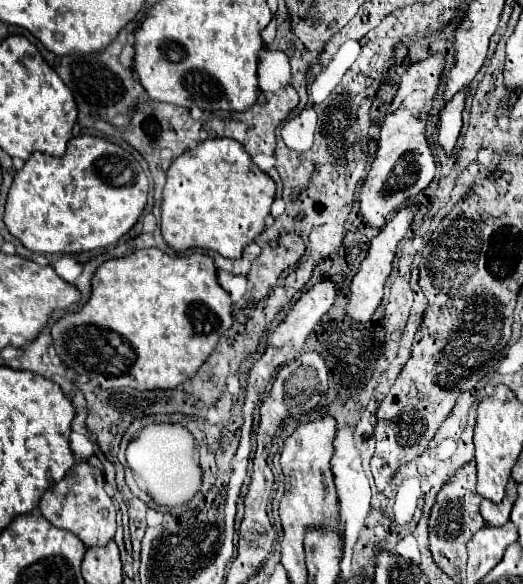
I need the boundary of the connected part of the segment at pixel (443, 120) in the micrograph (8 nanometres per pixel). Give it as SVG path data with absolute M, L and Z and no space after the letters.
M460 91L440 113L440 127L438 127L438 143L446 151L446 155L452 153L456 139L462 129L462 109L464 109L464 97L466 91Z

